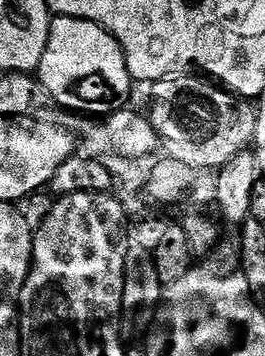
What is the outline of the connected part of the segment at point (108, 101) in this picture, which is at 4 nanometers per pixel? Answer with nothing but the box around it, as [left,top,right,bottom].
[36,16,132,115]

